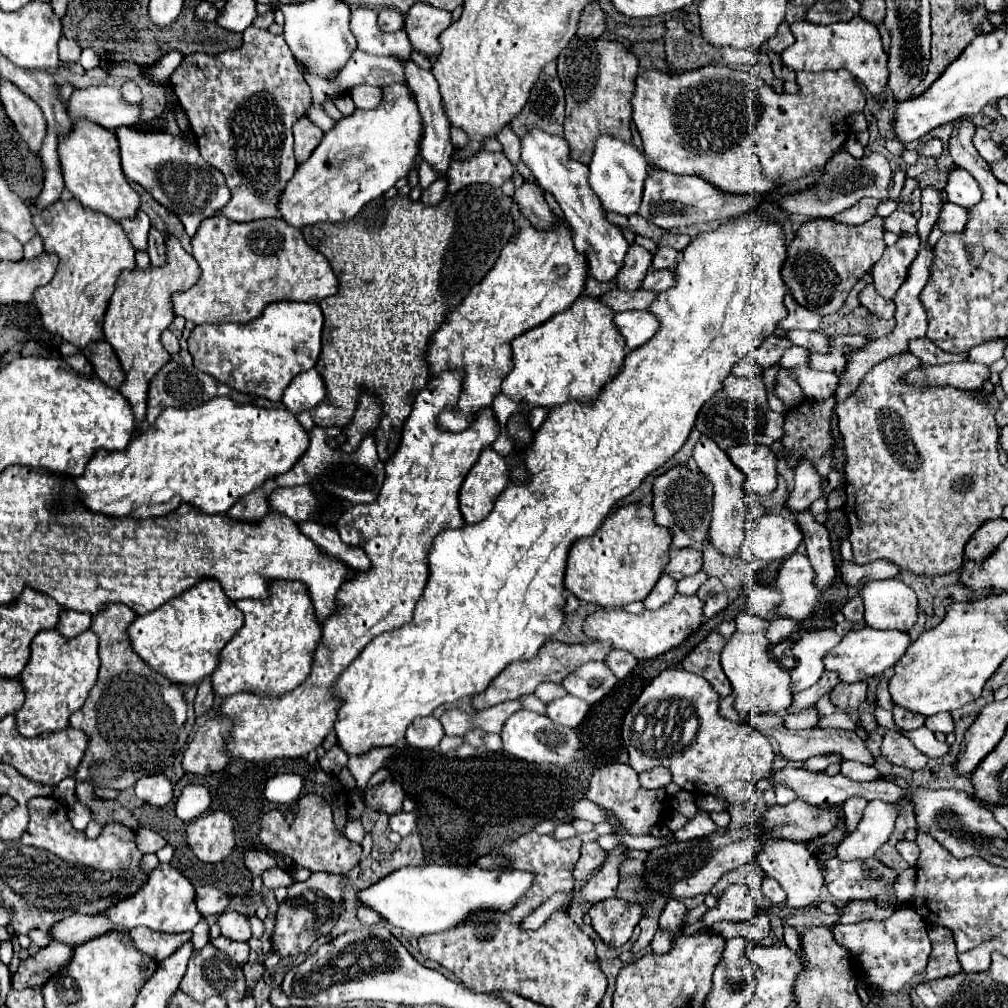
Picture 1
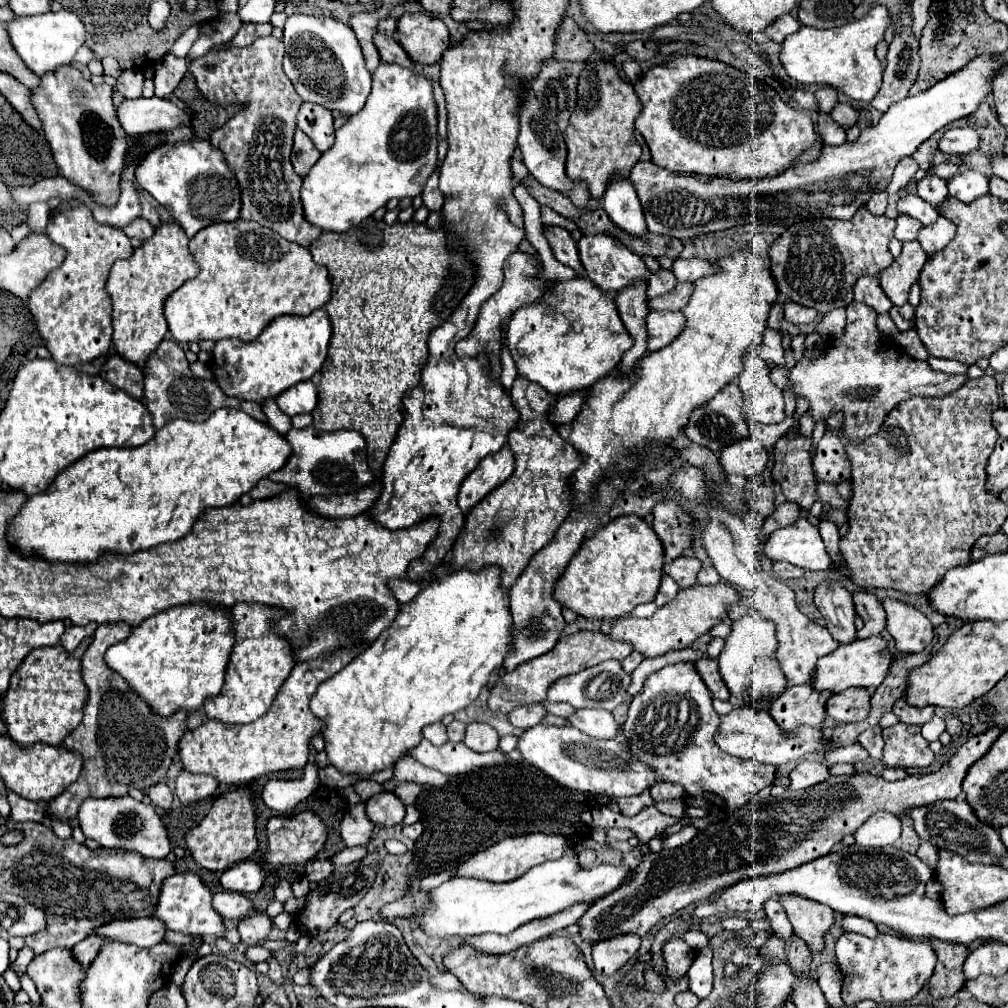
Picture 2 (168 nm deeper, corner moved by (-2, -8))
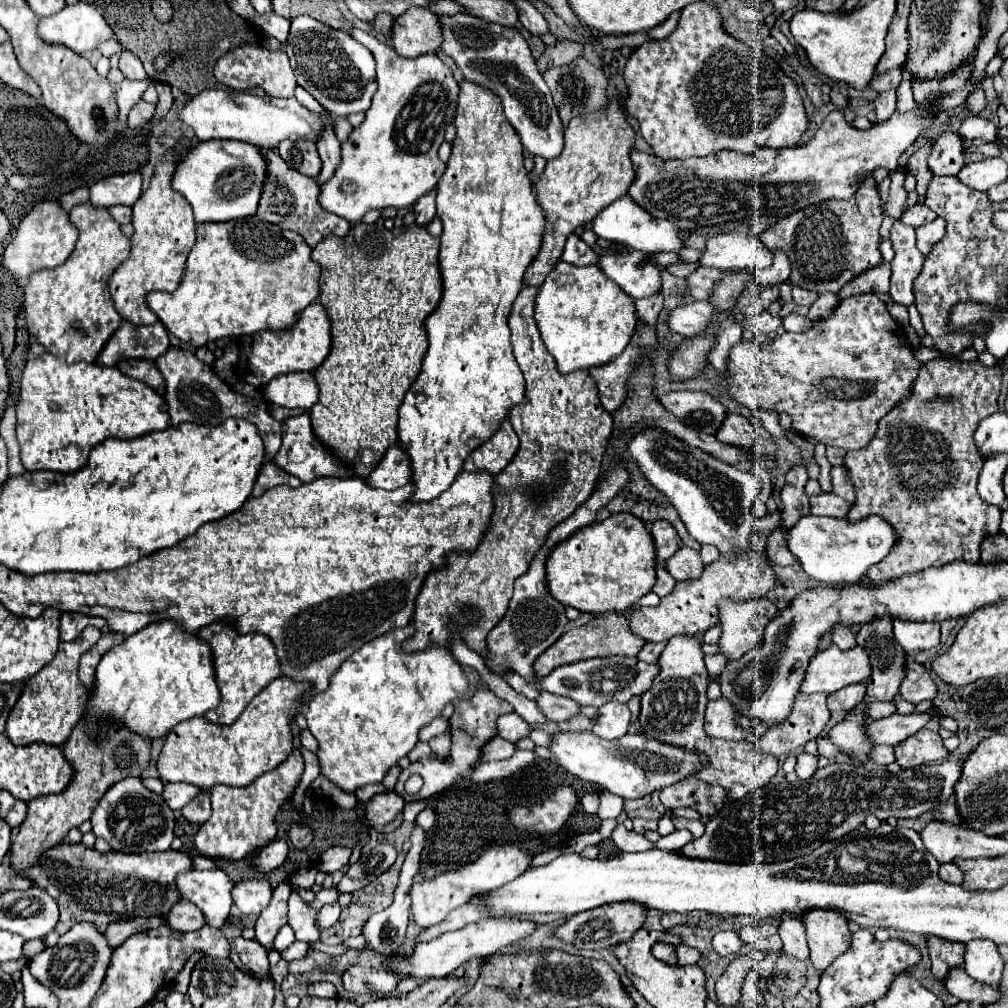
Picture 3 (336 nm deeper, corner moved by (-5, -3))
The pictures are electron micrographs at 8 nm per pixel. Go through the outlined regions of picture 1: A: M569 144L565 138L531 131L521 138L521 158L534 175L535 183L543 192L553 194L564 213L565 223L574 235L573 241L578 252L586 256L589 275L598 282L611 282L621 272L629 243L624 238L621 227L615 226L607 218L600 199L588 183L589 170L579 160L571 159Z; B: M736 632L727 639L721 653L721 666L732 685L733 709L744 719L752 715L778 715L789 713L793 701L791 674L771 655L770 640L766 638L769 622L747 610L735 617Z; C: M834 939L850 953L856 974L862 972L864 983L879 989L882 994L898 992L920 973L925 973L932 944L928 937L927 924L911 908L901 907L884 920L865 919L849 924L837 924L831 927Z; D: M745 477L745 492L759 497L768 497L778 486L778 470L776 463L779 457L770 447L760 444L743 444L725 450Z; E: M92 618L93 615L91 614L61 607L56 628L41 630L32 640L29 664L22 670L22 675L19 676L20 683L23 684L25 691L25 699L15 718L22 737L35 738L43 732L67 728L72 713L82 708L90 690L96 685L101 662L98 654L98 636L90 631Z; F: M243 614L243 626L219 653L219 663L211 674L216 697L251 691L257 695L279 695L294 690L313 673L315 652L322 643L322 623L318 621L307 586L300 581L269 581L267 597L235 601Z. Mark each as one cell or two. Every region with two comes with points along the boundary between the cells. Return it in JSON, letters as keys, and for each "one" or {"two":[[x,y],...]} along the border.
{"A":"one","B":"one","C":"one","D":"one","E":{"two":[[55,629],[66,637],[74,637],[82,631],[89,629]]},"F":"one"}

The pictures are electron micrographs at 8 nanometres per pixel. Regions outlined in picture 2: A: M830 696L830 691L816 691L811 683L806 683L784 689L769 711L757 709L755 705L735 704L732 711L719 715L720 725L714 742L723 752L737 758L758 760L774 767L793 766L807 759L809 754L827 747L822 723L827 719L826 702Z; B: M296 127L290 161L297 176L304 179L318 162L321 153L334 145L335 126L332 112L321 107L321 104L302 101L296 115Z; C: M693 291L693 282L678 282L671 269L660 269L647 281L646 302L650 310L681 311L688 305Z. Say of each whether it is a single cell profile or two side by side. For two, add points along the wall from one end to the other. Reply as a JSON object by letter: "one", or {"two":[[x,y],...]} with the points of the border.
{"A":{"two":[[769,711],[769,715],[775,723],[789,734],[803,724],[821,729]]},"B":{"two":[[297,129],[302,131],[321,152]]},"C":{"two":[[678,282],[666,293],[655,295],[648,303]]}}

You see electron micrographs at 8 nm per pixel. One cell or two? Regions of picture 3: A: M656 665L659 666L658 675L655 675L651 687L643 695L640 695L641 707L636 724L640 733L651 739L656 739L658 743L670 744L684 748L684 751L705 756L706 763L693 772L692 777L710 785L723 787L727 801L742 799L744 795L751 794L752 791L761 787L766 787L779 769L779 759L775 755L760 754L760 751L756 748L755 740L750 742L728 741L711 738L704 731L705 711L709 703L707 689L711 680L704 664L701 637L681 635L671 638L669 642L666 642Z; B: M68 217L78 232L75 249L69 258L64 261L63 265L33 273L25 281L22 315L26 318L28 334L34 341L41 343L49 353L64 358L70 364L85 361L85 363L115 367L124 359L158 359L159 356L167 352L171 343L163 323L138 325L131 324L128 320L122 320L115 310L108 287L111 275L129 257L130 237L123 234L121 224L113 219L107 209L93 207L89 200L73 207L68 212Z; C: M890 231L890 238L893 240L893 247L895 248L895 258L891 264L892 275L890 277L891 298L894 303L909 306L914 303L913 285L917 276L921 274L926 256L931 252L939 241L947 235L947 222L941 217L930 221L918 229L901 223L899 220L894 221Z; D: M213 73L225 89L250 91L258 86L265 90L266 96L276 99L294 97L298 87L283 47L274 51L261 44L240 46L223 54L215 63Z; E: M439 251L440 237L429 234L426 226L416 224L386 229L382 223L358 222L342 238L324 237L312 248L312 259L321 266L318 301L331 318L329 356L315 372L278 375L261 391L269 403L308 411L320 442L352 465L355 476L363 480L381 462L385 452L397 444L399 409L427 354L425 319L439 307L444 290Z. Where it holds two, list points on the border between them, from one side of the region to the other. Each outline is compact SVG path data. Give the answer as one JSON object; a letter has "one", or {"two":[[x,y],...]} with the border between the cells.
{"A":"one","B":{"two":[[122,320],[104,344],[97,356],[97,362]]},"C":{"two":[[915,229],[915,244],[926,255]]},"D":"one","E":{"two":[[314,372],[313,378],[317,385],[317,400],[308,411]]}}

